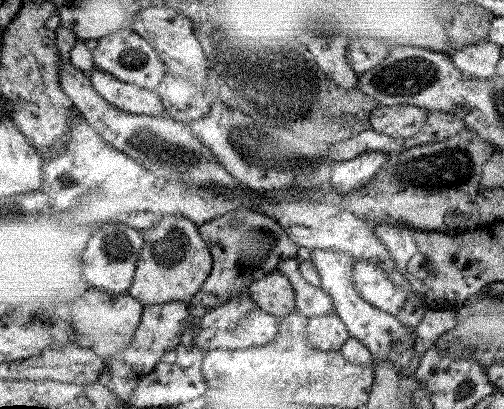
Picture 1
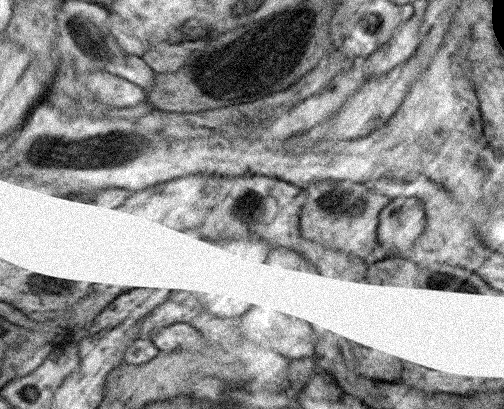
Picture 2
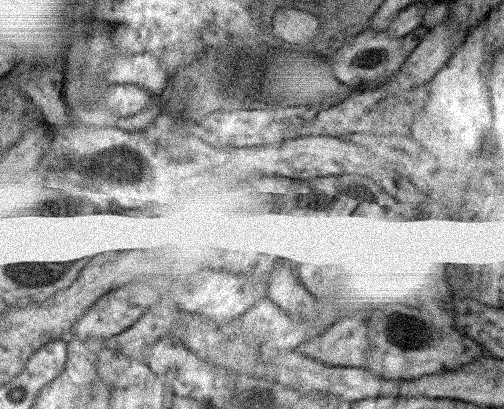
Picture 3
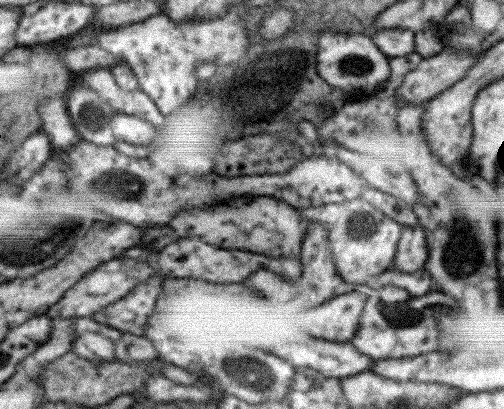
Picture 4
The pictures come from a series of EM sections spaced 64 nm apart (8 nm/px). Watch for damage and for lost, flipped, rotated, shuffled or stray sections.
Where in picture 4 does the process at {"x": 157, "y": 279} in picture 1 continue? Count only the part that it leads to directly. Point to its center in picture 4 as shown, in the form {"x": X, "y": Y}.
{"x": 363, "y": 240}

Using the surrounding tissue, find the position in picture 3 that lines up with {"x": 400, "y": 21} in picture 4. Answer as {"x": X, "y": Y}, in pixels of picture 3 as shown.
{"x": 404, "y": 0}

